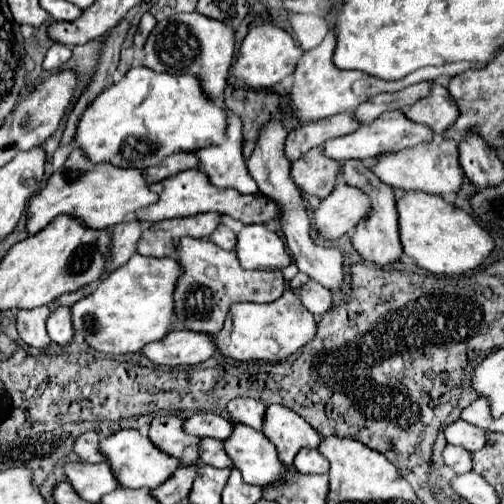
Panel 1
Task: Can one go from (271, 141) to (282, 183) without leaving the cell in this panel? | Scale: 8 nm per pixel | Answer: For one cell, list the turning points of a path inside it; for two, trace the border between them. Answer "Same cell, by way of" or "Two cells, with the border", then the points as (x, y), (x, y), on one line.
Same cell, by way of (272, 162)

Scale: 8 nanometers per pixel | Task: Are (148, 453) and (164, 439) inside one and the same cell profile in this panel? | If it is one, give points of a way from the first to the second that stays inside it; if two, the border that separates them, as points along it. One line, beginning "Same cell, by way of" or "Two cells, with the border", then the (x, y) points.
Two cells, with the border (149, 436), (150, 440), (161, 451), (167, 452), (170, 456), (175, 456), (175, 459), (180, 460), (181, 465)

